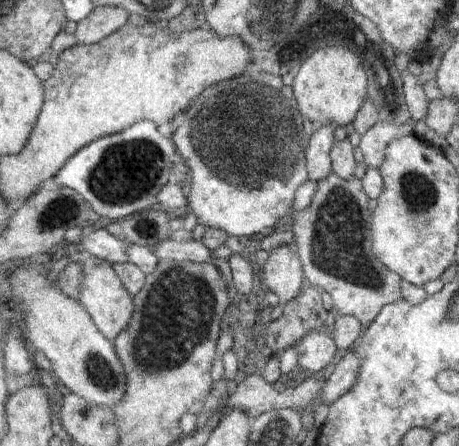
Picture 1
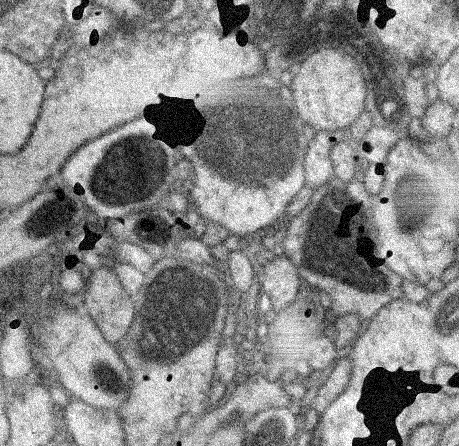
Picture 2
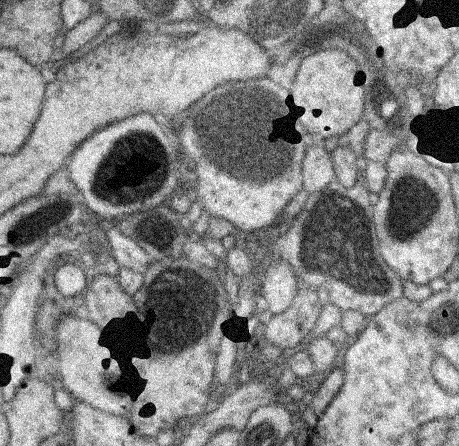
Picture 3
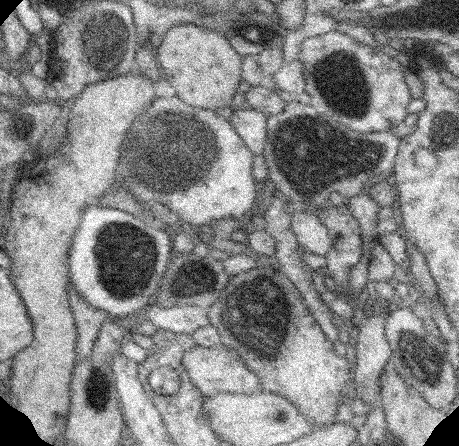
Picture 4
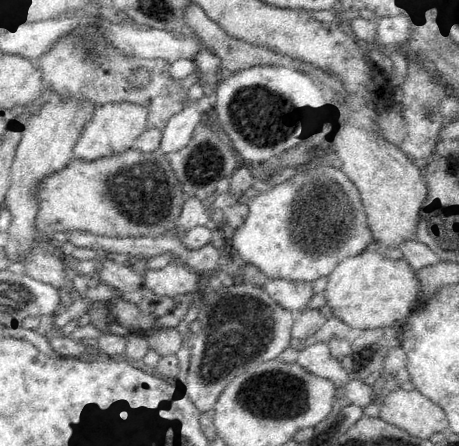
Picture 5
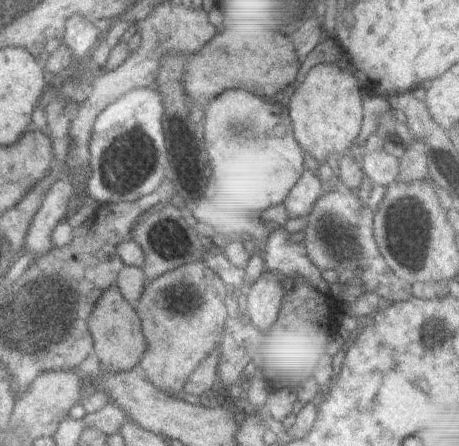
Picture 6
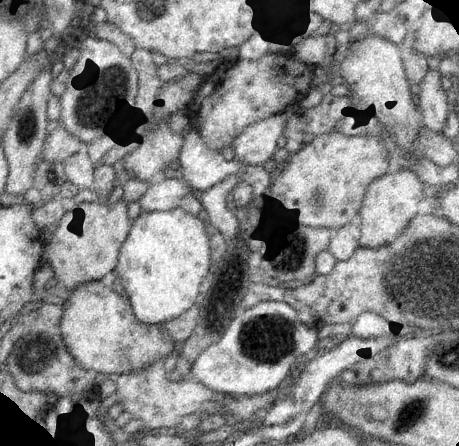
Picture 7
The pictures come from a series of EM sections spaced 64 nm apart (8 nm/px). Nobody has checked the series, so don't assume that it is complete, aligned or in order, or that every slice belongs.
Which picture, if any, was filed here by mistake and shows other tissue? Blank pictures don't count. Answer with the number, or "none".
none

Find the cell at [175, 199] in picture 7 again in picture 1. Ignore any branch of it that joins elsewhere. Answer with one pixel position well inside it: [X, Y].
[319, 155]

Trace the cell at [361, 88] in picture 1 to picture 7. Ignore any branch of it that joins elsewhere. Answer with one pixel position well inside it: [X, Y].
[87, 241]

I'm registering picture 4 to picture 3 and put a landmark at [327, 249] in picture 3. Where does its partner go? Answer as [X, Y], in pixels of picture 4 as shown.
[314, 168]

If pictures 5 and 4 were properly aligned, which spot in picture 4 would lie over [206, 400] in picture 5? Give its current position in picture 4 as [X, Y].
[387, 140]

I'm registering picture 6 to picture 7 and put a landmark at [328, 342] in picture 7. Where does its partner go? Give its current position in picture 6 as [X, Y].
[78, 196]

